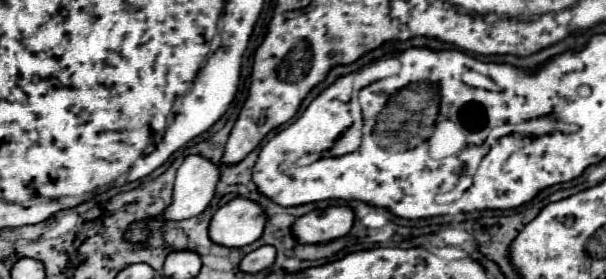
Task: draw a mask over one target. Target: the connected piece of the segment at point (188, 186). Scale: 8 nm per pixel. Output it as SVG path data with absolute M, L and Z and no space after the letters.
M188 156L176 172L170 206L156 216L164 222L180 222L200 216L212 200L212 176L220 174L220 166L210 164L202 156Z

